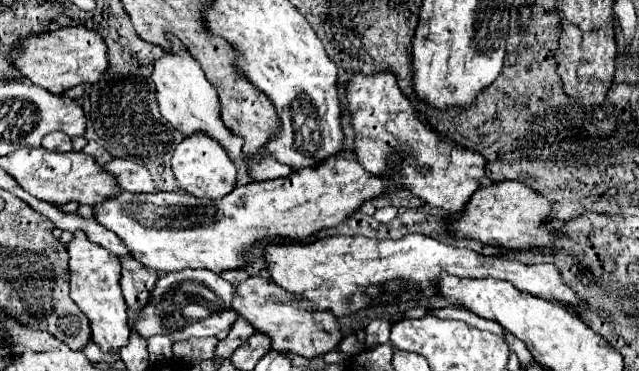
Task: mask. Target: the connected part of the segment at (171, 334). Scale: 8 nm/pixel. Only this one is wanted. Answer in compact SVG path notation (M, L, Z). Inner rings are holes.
M184 268L178 272L166 272L158 278L148 304L140 312L132 312L128 316L128 326L142 338L162 334L168 336L172 342L200 338L200 336L216 336L218 332L228 330L236 322L234 310L230 310L232 298L234 298L234 286L210 270ZM190 304L196 304L202 312L210 314L202 320L190 320L186 316L186 306Z

